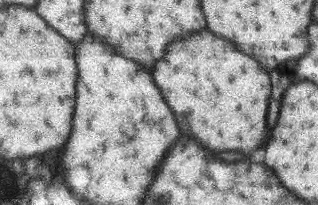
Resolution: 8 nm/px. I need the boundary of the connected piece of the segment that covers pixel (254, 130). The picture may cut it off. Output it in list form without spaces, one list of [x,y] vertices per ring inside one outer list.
[[[202,30],[166,46],[162,60],[152,68],[162,100],[172,110],[180,132],[208,150],[230,150],[248,156],[266,136],[270,82],[254,60],[234,50],[226,40]]]

